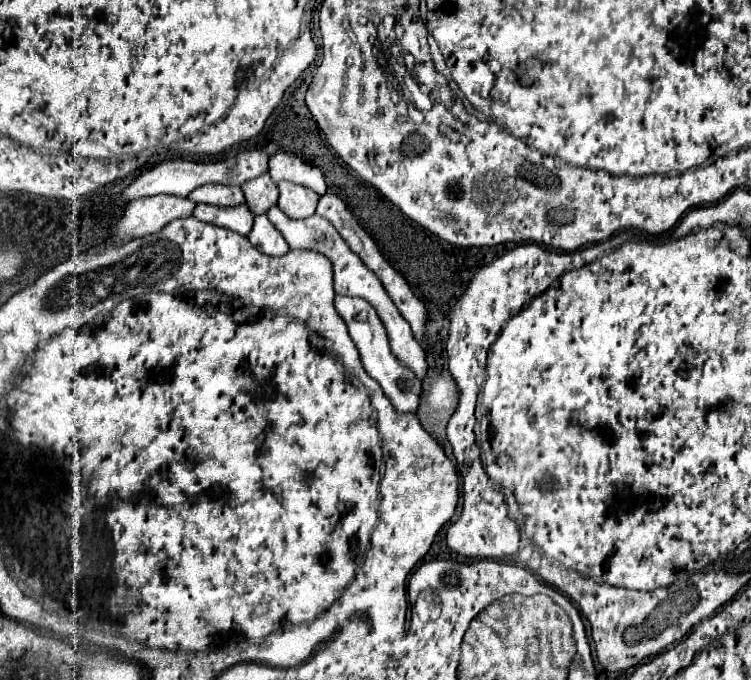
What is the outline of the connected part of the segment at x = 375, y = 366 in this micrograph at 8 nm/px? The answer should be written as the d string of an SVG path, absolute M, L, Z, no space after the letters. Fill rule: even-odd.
M336 295L336 311L342 315L352 341L356 343L364 369L366 373L376 379L380 383L380 387L384 389L386 397L390 399L390 403L394 405L394 409L398 413L416 413L418 405L420 405L420 393L422 393L422 383L416 379L416 375L412 375L412 371L408 371L408 367L404 367L390 351L388 345L388 337L386 337L386 329L376 313L376 309L360 297L344 297L344 295Z

